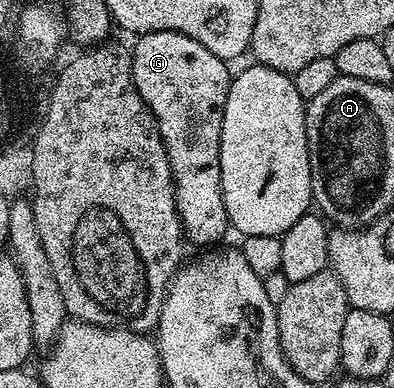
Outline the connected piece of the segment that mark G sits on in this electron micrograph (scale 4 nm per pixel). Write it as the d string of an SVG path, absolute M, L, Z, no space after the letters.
M152 31L135 40L136 48L131 48L134 85L154 113L162 141L168 150L168 160L172 166L172 179L176 183L176 208L180 223L184 227L187 242L216 245L227 231L230 231L226 205L222 197L222 177L220 176L220 138L222 137L222 113L228 96L230 82L229 64L214 57L206 45L198 45L190 37L173 31Z

